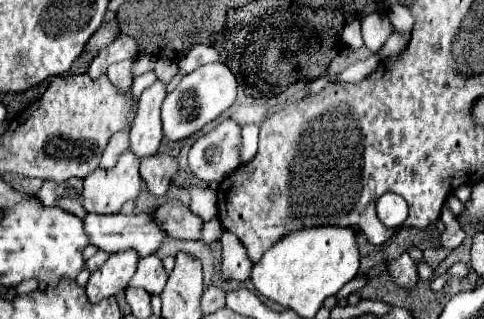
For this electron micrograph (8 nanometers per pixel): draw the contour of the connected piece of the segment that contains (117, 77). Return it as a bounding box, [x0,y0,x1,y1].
[109,60,131,90]

